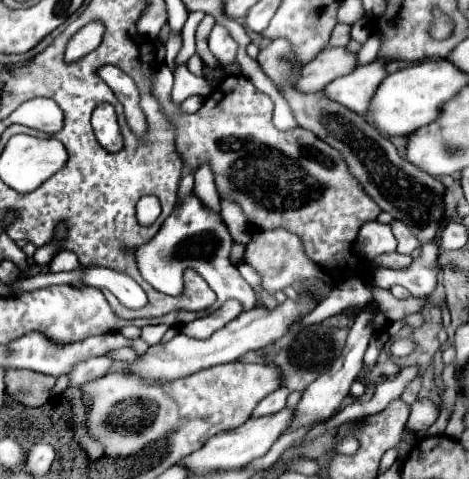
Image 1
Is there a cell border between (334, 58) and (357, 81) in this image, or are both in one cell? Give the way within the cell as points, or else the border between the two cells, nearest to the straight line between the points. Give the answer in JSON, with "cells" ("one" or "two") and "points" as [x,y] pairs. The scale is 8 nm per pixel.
{"cells":"two","points":[[322,92],[331,81],[352,73],[356,66]]}

